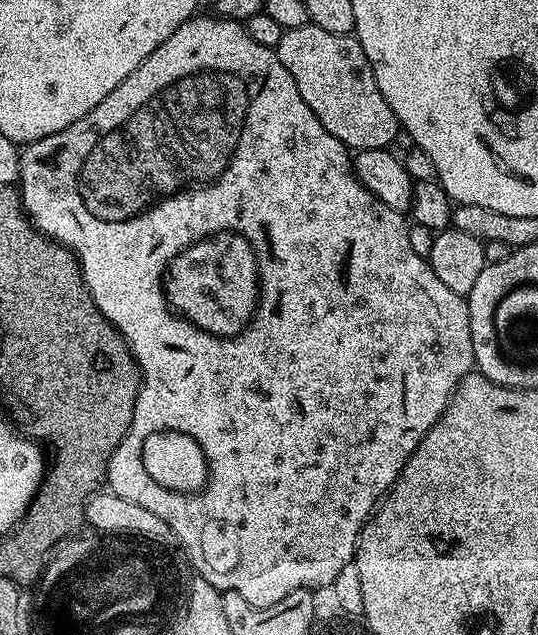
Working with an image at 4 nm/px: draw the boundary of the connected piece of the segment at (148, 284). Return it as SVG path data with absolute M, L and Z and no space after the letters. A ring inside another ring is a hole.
M192 16L192 18L190 18L190 20L188 20L188 22L186 22L186 23L185 23L185 24L181 24L181 28L177 28L177 32L173 32L173 36L169 36L169 40L165 40L165 41L164 41L164 42L163 42L163 43L161 43L161 44L160 44L160 45L159 45L159 47L157 47L157 48L156 48L156 50L154 50L154 52L153 52L153 53L152 53L152 54L150 54L150 56L148 56L148 58L146 58L146 60L144 60L144 61L143 61L143 62L142 62L142 63L141 63L141 64L137 64L137 68L133 68L133 72L129 72L129 76L125 76L125 80L121 80L121 84L117 84L117 88L113 88L113 92L109 92L109 96L105 96L105 100L101 100L101 104L97 104L97 108L93 108L93 112L89 112L89 113L88 113L88 114L86 114L86 115L85 115L85 116L81 116L81 120L77 120L77 121L76 121L76 122L74 122L74 123L73 123L73 124L69 124L69 128L61 128L61 132L53 132L53 136L45 136L45 137L44 137L44 138L42 138L42 139L41 139L41 140L37 140L37 141L36 141L36 142L29 142L29 143L26 143L26 145L24 145L24 146L23 146L23 147L22 147L22 150L21 150L21 153L20 153L20 156L19 156L19 177L18 177L18 179L17 179L17 189L18 189L18 192L19 192L19 197L20 197L20 198L22 198L22 199L23 199L23 212L24 212L24 215L26 215L26 217L27 217L27 218L28 218L28 219L30 219L30 221L31 221L31 222L32 222L32 223L33 223L33 225L34 225L34 227L35 227L35 229L36 229L36 230L38 230L38 231L39 231L39 233L40 233L40 234L44 234L44 236L46 236L46 237L47 237L47 238L50 238L50 239L51 239L51 241L53 241L53 242L58 242L58 243L59 243L59 245L60 245L60 246L66 246L66 247L67 247L67 249L68 249L68 250L70 250L70 251L71 251L71 252L72 252L72 254L73 254L73 255L75 255L75 257L76 257L76 261L77 261L77 262L78 262L78 263L79 263L79 269L80 269L80 270L82 270L82 272L83 272L83 282L84 282L84 284L85 284L85 285L87 285L87 291L89 291L89 293L90 293L90 294L91 294L91 295L92 295L92 296L93 296L93 300L94 300L94 301L95 301L95 303L96 303L96 304L97 304L97 308L98 308L98 309L99 309L99 310L100 310L100 311L101 311L101 312L102 312L102 313L103 313L103 314L104 314L104 315L105 315L105 317L107 317L107 320L108 320L108 322L110 322L110 323L111 323L111 325L112 325L112 326L114 326L114 327L115 327L115 329L116 329L116 330L125 330L125 288L127 288L127 286L130 286L130 285L134 285L134 286L139 286L139 288L143 288L143 292L149 292L149 294L151 294L151 304L161 304L161 306L168 306L168 307L169 307L169 308L170 308L170 309L171 309L171 310L172 310L172 311L173 311L173 312L174 312L174 313L177 313L177 314L178 314L178 315L181 315L181 316L182 316L182 315L183 315L183 313L184 313L184 312L185 312L185 309L188 309L188 310L191 310L191 306L186 306L186 304L187 304L187 302L175 302L175 294L187 294L187 298L195 298L195 306L199 306L199 310L203 310L203 302L207 302L207 306L215 306L215 310L219 310L219 304L222 304L222 306L225 306L225 307L227 307L227 309L231 309L231 310L233 310L233 312L235 312L235 310L237 310L237 308L239 308L239 306L241 306L241 302L239 302L239 300L235 300L235 298L233 298L233 294L227 294L227 290L211 290L211 291L209 291L209 292L207 292L207 291L205 291L205 290L204 290L204 288L203 288L203 286L195 286L195 282L191 282L191 278L175 278L175 273L173 273L173 272L172 272L172 271L170 271L170 270L169 270L169 271L168 271L168 272L167 272L167 273L166 273L166 276L165 276L165 277L164 277L164 274L165 274L165 271L166 271L166 268L167 268L167 267L168 267L168 264L169 264L169 263L170 263L170 260L171 260L171 259L173 259L173 258L174 258L174 257L175 257L175 256L176 256L176 255L177 255L177 254L179 254L179 253L180 253L180 251L182 251L182 252L184 252L184 253L190 253L190 252L191 252L191 250L195 250L195 242L198 242L198 241L199 241L199 240L200 240L200 239L202 239L202 238L205 238L205 237L210 237L210 236L211 236L211 235L212 235L212 234L218 234L218 233L220 233L220 232L245 232L245 234L246 234L246 237L247 237L247 238L248 238L248 239L251 239L251 240L256 240L256 239L255 239L255 238L259 238L259 237L261 237L261 236L262 236L262 235L263 235L263 234L264 234L264 232L277 232L277 240L275 240L275 239L273 239L273 238L271 238L271 239L269 239L269 240L268 240L268 242L267 242L267 244L268 244L268 246L269 246L269 247L271 247L271 252L270 252L270 254L269 254L269 258L267 258L267 259L265 259L265 260L264 260L264 259L262 259L262 262L261 262L261 266L262 266L262 269L263 269L263 270L264 270L264 271L267 271L267 270L271 270L271 275L269 275L269 276L268 276L268 278L265 278L265 283L264 283L264 284L263 284L263 285L262 285L262 288L261 288L261 290L262 290L262 294L261 294L261 295L260 295L260 297L259 297L259 305L258 305L258 306L256 306L256 307L255 307L255 312L254 312L254 315L253 315L253 318L254 318L254 320L253 320L253 321L252 321L252 322L251 322L251 323L250 323L250 325L248 325L248 326L247 326L247 327L246 327L246 328L243 328L243 329L240 329L240 330L239 330L239 331L238 331L238 334L240 334L240 336L251 336L251 338L269 338L269 336L271 336L271 342L277 342L277 354L265 354L265 358L267 358L267 360L265 360L265 378L263 378L263 380L261 380L261 382L259 382L259 380L253 380L253 372L249 372L249 374L251 374L251 378L247 378L247 374L245 374L245 372L241 372L241 374L239 374L239 376L233 376L233 374L231 374L231 370L233 370L233 372L235 372L235 368L237 368L237 366L245 366L245 364L239 364L239 362L237 362L237 360L233 360L233 362L231 362L231 364L229 364L229 362L227 362L227 364L225 364L225 362L223 362L223 364L217 364L217 366L215 366L215 374L211 374L211 376L213 376L213 378L221 378L221 380L217 380L217 382L215 382L215 380L207 380L207 378L205 378L205 380L203 380L203 378L193 378L193 380L191 380L191 382L157 382L157 374L155 374L155 366L145 366L145 368L139 368L139 372L140 372L140 375L141 375L141 385L140 385L140 387L139 387L139 395L138 395L138 396L137 396L137 400L136 400L136 401L135 401L135 411L134 411L134 412L133 412L133 420L132 420L132 421L131 421L131 423L130 423L130 424L129 424L129 428L128 428L128 429L127 429L127 435L125 435L125 437L124 437L124 438L123 438L123 439L122 439L122 440L121 440L121 444L120 444L120 445L119 445L119 446L118 446L118 447L117 447L117 449L116 449L116 450L115 450L115 451L114 451L114 452L113 452L113 456L112 456L112 457L111 457L111 462L110 462L110 464L109 464L109 465L108 465L108 466L107 466L107 476L106 476L106 479L105 479L105 482L106 482L106 485L107 485L107 486L108 486L108 487L109 487L109 490L110 490L110 493L112 493L112 494L115 494L115 495L116 495L116 496L117 496L117 497L121 497L121 498L124 498L124 499L125 499L125 500L127 500L127 501L132 501L132 502L133 502L133 504L135 504L135 505L139 505L139 506L140 506L140 507L141 507L141 508L143 508L143 509L148 509L148 510L149 510L149 512L153 512L153 515L155 515L155 516L157 516L157 517L160 517L160 518L161 518L161 520L163 520L163 521L164 521L164 522L165 522L165 524L167 524L167 525L168 525L168 527L169 527L169 529L171 529L171 531L172 531L172 533L173 533L173 534L174 534L174 536L175 536L175 539L176 539L176 541L177 541L177 542L178 542L178 545L179 545L179 546L180 546L180 547L181 547L181 550L182 550L182 553L183 553L183 554L184 554L184 555L185 555L185 558L186 558L186 561L187 561L187 562L188 562L188 563L189 563L189 566L190 566L190 562L191 562L191 566L192 566L192 568L193 568L193 569L195 569L195 571L194 571L194 573L195 573L195 574L196 574L196 575L198 575L198 577L201 577L201 578L204 578L204 579L205 579L205 580L209 580L209 584L213 584L213 585L214 585L214 586L215 586L215 587L217 587L217 588L218 588L218 589L219 589L219 590L220 590L220 592L222 592L222 591L224 591L224 590L232 590L232 591L233 591L233 592L237 592L237 596L241 596L241 600L245 600L245 601L246 601L246 602L248 602L248 603L249 603L249 605L250 605L250 606L256 606L256 607L257 607L257 608L269 608L269 604L277 604L277 603L278 603L278 602L280 602L280 601L281 601L281 600L285 600L285 596L289 596L289 592L293 592L293 591L294 591L294 590L301 590L301 589L304 589L304 588L316 588L316 587L315 587L315 586L323 586L323 588L327 588L327 587L330 587L330 585L331 585L331 583L332 583L332 582L334 582L334 581L335 581L335 577L336 577L336 576L337 576L337 572L341 572L341 568L345 568L345 564L349 564L349 563L350 563L350 562L352 562L352 561L353 561L353 559L354 559L354 557L355 557L355 548L356 548L356 546L358 546L358 544L359 544L359 533L360 533L360 532L361 532L361 531L362 531L362 530L363 530L363 526L364 526L364 525L365 525L365 523L366 523L366 522L367 522L367 520L368 520L368 518L370 518L370 517L371 517L371 515L372 515L372 514L374 514L374 513L375 513L375 511L376 511L376 509L377 509L377 507L378 507L378 505L379 505L379 503L380 503L380 501L381 501L381 499L382 499L382 498L383 498L383 497L384 497L384 495L386 495L386 493L387 493L387 491L388 491L388 490L390 490L390 489L391 489L391 487L392 487L392 486L394 486L394 484L395 484L395 481L397 481L397 479L398 479L398 478L399 478L399 474L400 474L400 472L402 472L402 470L403 470L403 466L404 466L404 465L405 465L405 464L406 464L406 462L408 462L408 460L409 460L409 459L410 459L410 458L411 458L411 453L412 453L412 452L413 452L413 451L414 451L414 450L415 450L415 449L416 449L416 448L417 448L417 447L418 447L418 446L419 446L419 445L420 445L420 444L421 444L421 440L422 440L422 439L423 439L423 438L424 438L424 436L426 436L426 434L427 434L427 433L428 433L428 432L429 432L429 428L433 428L433 424L434 424L434 423L435 423L435 422L436 422L436 420L437 420L437 419L438 419L438 418L439 418L439 417L440 417L440 416L441 416L441 415L442 415L442 414L443 414L443 413L444 413L444 412L446 412L446 410L447 410L447 405L448 405L448 404L449 404L449 403L450 403L450 402L451 402L451 397L452 397L452 396L454 396L454 394L455 394L455 390L456 390L456 388L457 388L457 387L458 387L458 386L459 386L459 383L460 383L460 382L462 382L462 381L463 381L463 379L464 379L464 378L466 378L466 377L467 377L467 375L468 375L468 374L470 374L470 373L472 373L472 370L473 370L473 367L474 367L474 366L475 366L475 365L476 365L476 361L475 361L475 353L474 353L474 352L473 352L473 336L472 336L472 335L471 335L471 329L470 329L470 328L469 328L469 308L468 308L468 307L467 307L467 300L466 300L466 297L464 297L464 295L461 295L461 294L458 294L458 293L457 293L457 292L453 292L453 288L448 288L448 286L447 286L447 285L445 285L445 284L441 284L441 280L437 280L437 276L436 276L436 275L435 275L435 273L434 273L434 272L433 272L433 268L432 268L432 267L431 267L431 263L430 263L430 261L428 261L428 259L427 259L427 258L426 258L426 257L424 257L424 255L423 255L423 258L422 258L422 256L421 256L421 255L419 255L419 254L418 254L418 252L417 252L417 251L415 251L415 246L414 246L414 244L413 244L413 243L411 243L411 234L410 234L410 232L409 232L409 231L407 231L407 226L408 226L408 227L409 227L409 222L408 222L408 219L407 219L407 218L406 218L406 217L404 217L404 215L403 215L403 214L402 214L402 213L400 213L400 211L398 211L398 210L394 210L394 209L393 209L393 208L389 208L389 204L385 204L385 203L384 203L384 202L382 202L382 201L381 201L381 200L377 200L377 196L373 196L373 195L372 195L372 194L370 194L370 192L368 192L368 190L367 190L367 189L366 189L366 188L365 188L365 187L364 187L364 186L362 186L362 184L360 184L360 183L359 183L359 180L358 180L358 178L356 178L356 176L355 176L355 171L354 171L354 169L353 169L353 158L352 158L352 155L351 155L351 154L350 154L350 153L349 153L349 151L348 151L348 149L347 149L347 147L345 147L345 146L343 146L343 145L342 145L342 144L341 144L341 140L337 140L337 136L333 136L333 135L332 135L332 134L331 134L331 133L329 133L329 132L328 132L328 130L327 130L327 129L326 129L326 128L325 128L325 124L321 124L321 123L320 123L320 122L319 122L319 121L318 121L318 120L317 120L317 116L316 116L316 115L315 115L315 114L314 114L314 113L313 113L313 111L311 111L311 110L310 110L310 109L309 109L309 107L308 107L308 106L307 106L307 105L306 105L306 104L305 104L305 100L304 100L304 99L303 99L303 97L302 97L302 96L301 96L301 95L299 95L299 93L298 93L298 92L297 92L297 90L291 90L291 94L287 94L287 102L277 102L277 101L275 101L275 106L279 106L279 110L287 110L287 106L291 106L291 122L263 122L263 110L271 110L271 114L267 114L267 118L275 118L275 106L263 106L263 102L257 102L257 96L259 96L259 92L263 92L263 94L267 94L267 89L270 89L270 90L271 90L271 91L272 91L272 92L271 92L271 94L275 94L275 90L276 90L276 89L277 89L277 88L276 88L276 86L271 86L271 87L270 87L270 86L263 86L263 85L262 85L262 84L260 84L260 86L255 86L255 81L256 81L256 79L255 79L255 78L251 78L251 74L247 74L247 70L227 70L227 66L214 66L214 62L215 62L215 26L227 26L227 24L228 24L228 22L229 22L229 21L230 21L230 20L231 20L231 19L230 19L230 18L220 18L220 17L218 17L218 16L209 16L209 17L208 17L208 18L199 18L199 17L200 17L200 16ZM255 102L257 102L257 130L253 130L253 132L251 132L251 130L249 130L249 132L247 132L247 126L251 126L251 106L255 106ZM162 274L163 274L163 277L164 277L164 282L165 282L165 290L164 290L164 293L162 293L162 290L161 290L161 288L160 288L160 287L159 287L159 282L160 282L160 280L161 280L161 276L162 276Z

